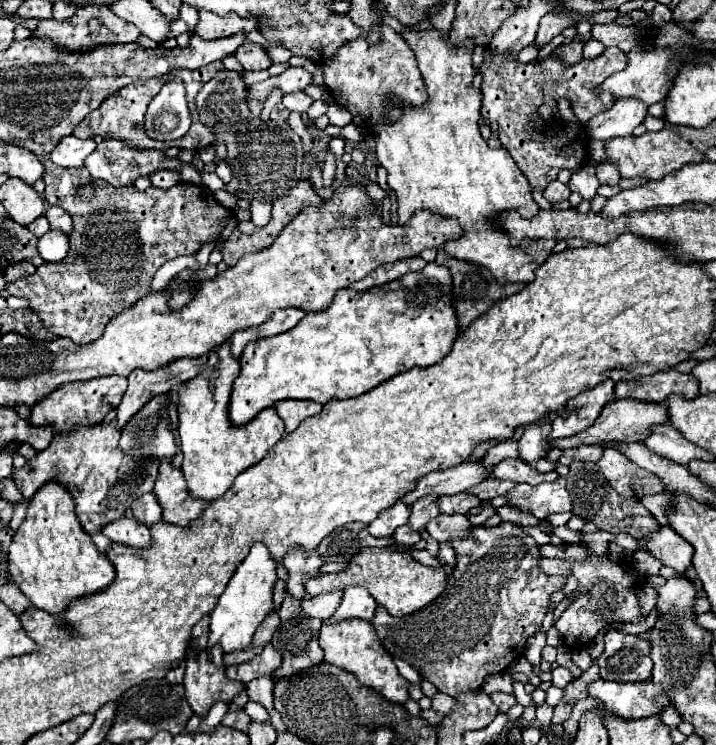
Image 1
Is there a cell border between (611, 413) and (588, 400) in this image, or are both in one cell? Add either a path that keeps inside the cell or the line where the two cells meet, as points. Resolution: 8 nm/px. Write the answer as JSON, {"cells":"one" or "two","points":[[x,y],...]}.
{"cells":"two","points":[[551,441],[558,438],[572,437],[574,434],[587,430],[596,421],[602,408],[608,402],[615,399]]}

